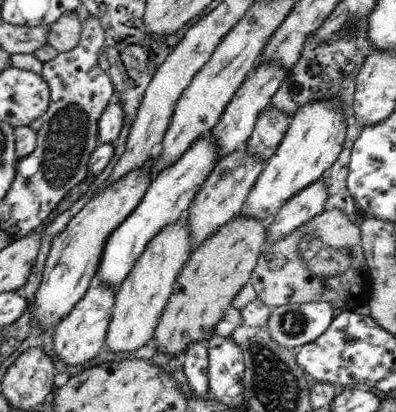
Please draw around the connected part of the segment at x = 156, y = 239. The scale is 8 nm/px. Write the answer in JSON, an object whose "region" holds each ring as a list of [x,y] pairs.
{"region":[[[184,216],[172,224],[166,224],[158,234],[152,236],[152,240],[146,244],[146,248],[136,258],[130,272],[117,288],[110,322],[106,329],[105,348],[107,350],[114,354],[134,352],[153,338],[154,329],[158,326],[166,301],[172,294],[176,277],[188,260],[191,250],[188,224]]]}

